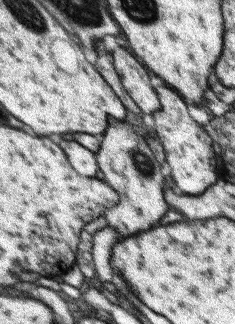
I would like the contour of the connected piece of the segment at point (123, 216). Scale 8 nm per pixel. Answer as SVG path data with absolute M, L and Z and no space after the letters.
M129 118L114 119L108 133L102 135L103 144L100 153L97 153L104 180L115 187L123 197L114 209L106 215L112 227L118 227L122 235L134 235L140 233L140 229L150 229L156 221L160 221L168 205L164 201L164 177L160 173L160 163L156 161L154 153L150 151L144 137L129 124Z

